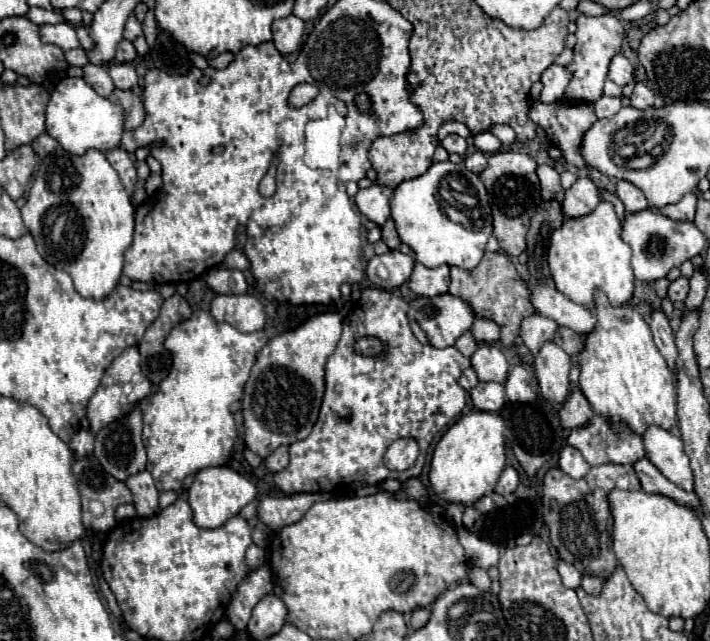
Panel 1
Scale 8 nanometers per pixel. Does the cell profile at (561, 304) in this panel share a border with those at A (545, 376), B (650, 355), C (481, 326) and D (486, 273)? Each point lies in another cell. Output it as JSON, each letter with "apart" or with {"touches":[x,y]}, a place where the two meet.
{"A":"apart","B":{"touches":[595,324]},"C":"apart","D":{"touches":[530,297]}}

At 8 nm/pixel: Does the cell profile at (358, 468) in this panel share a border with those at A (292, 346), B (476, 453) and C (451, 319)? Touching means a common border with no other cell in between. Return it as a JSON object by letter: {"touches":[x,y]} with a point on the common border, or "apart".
{"A":{"touches":[324,387]},"B":{"touches":[454,420]},"C":{"touches":[440,348]}}

